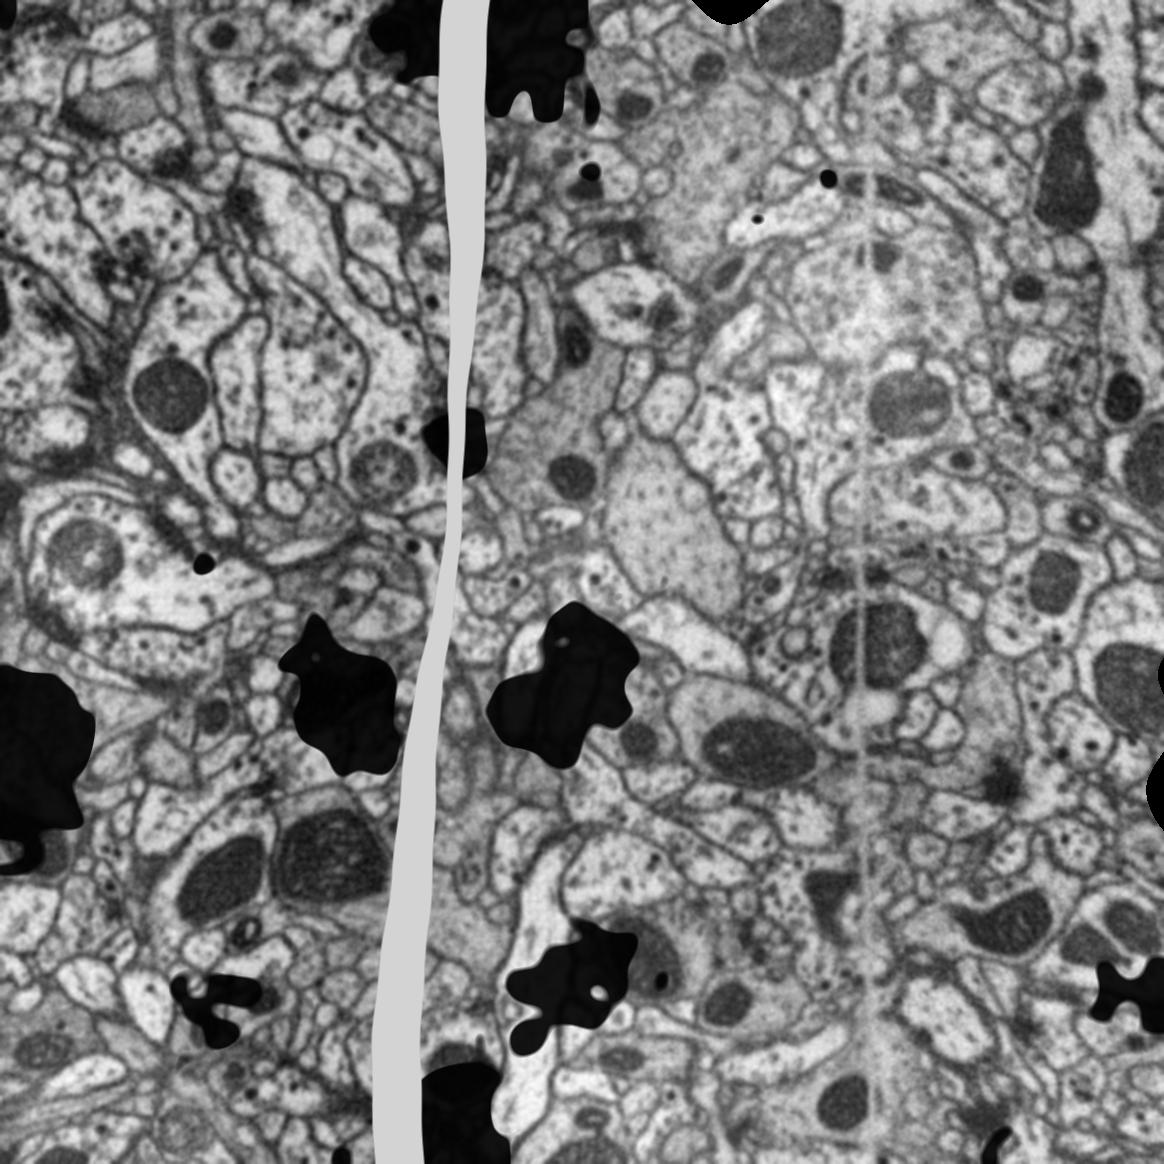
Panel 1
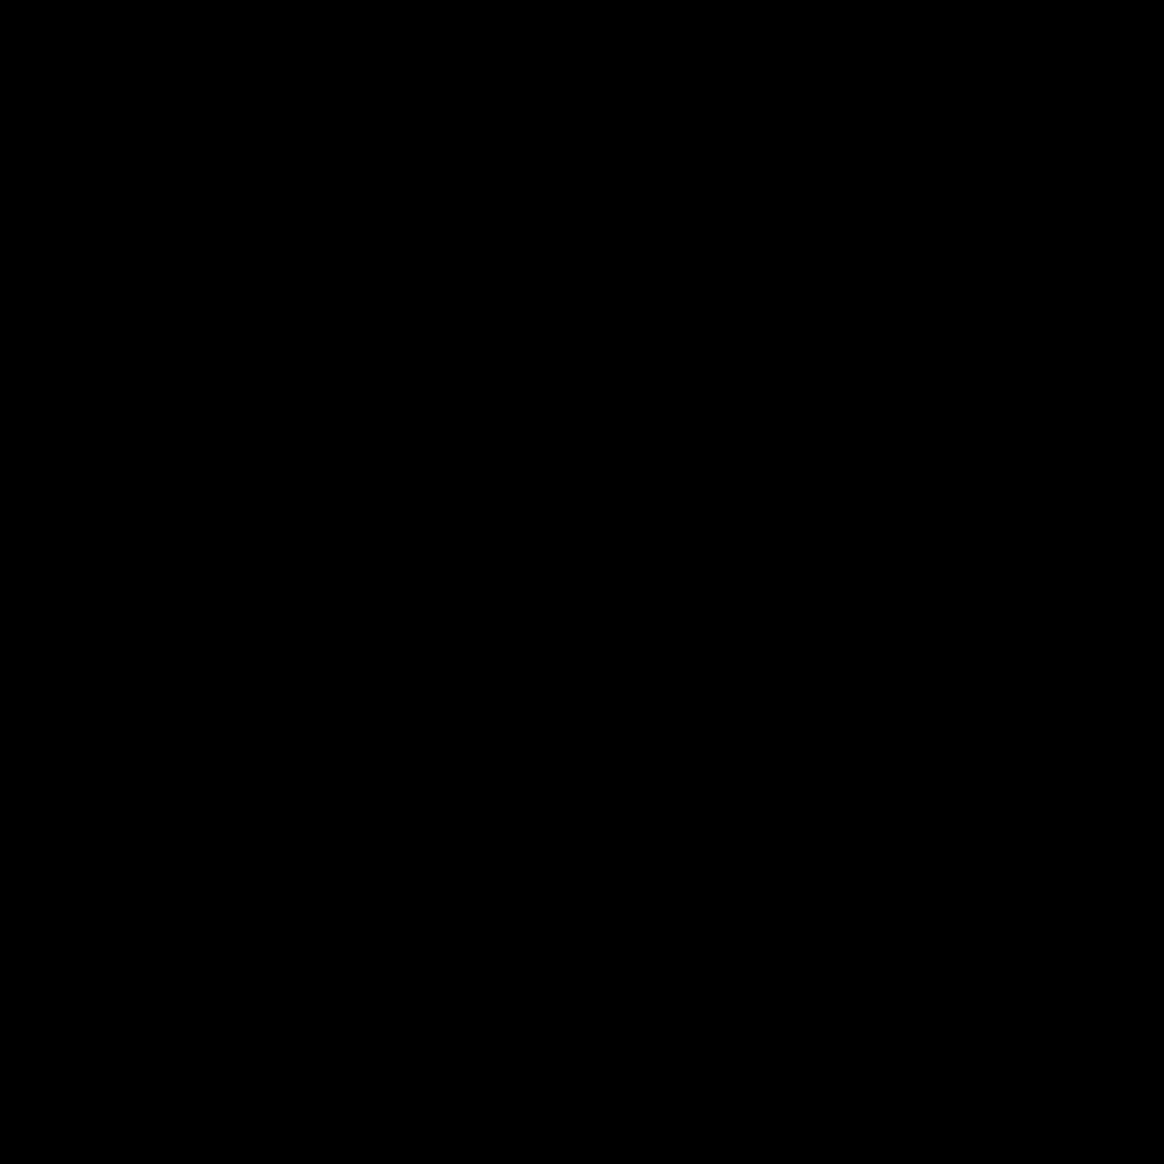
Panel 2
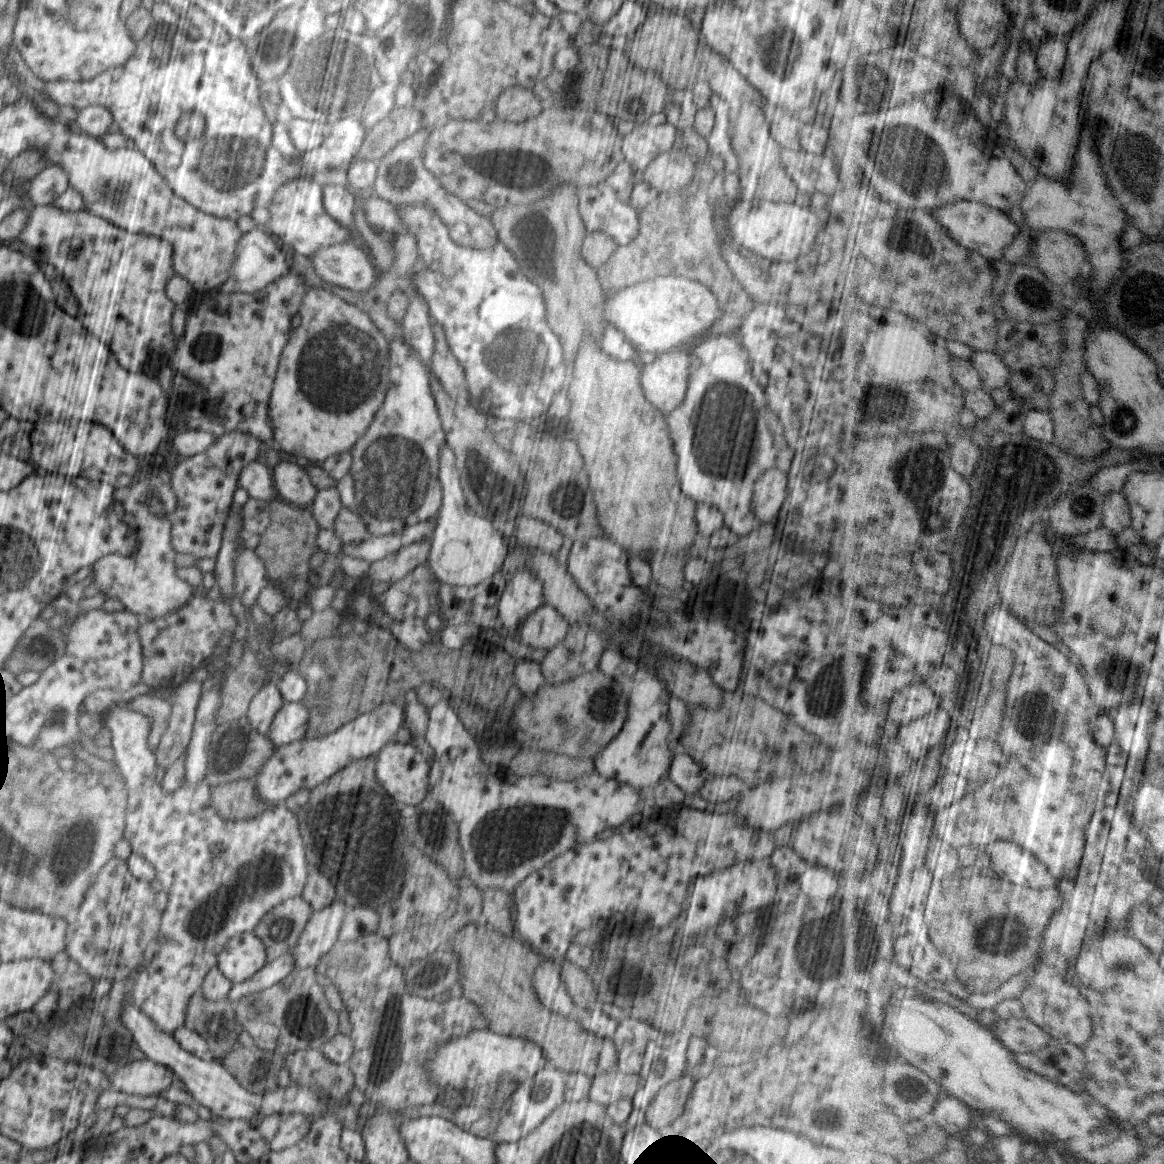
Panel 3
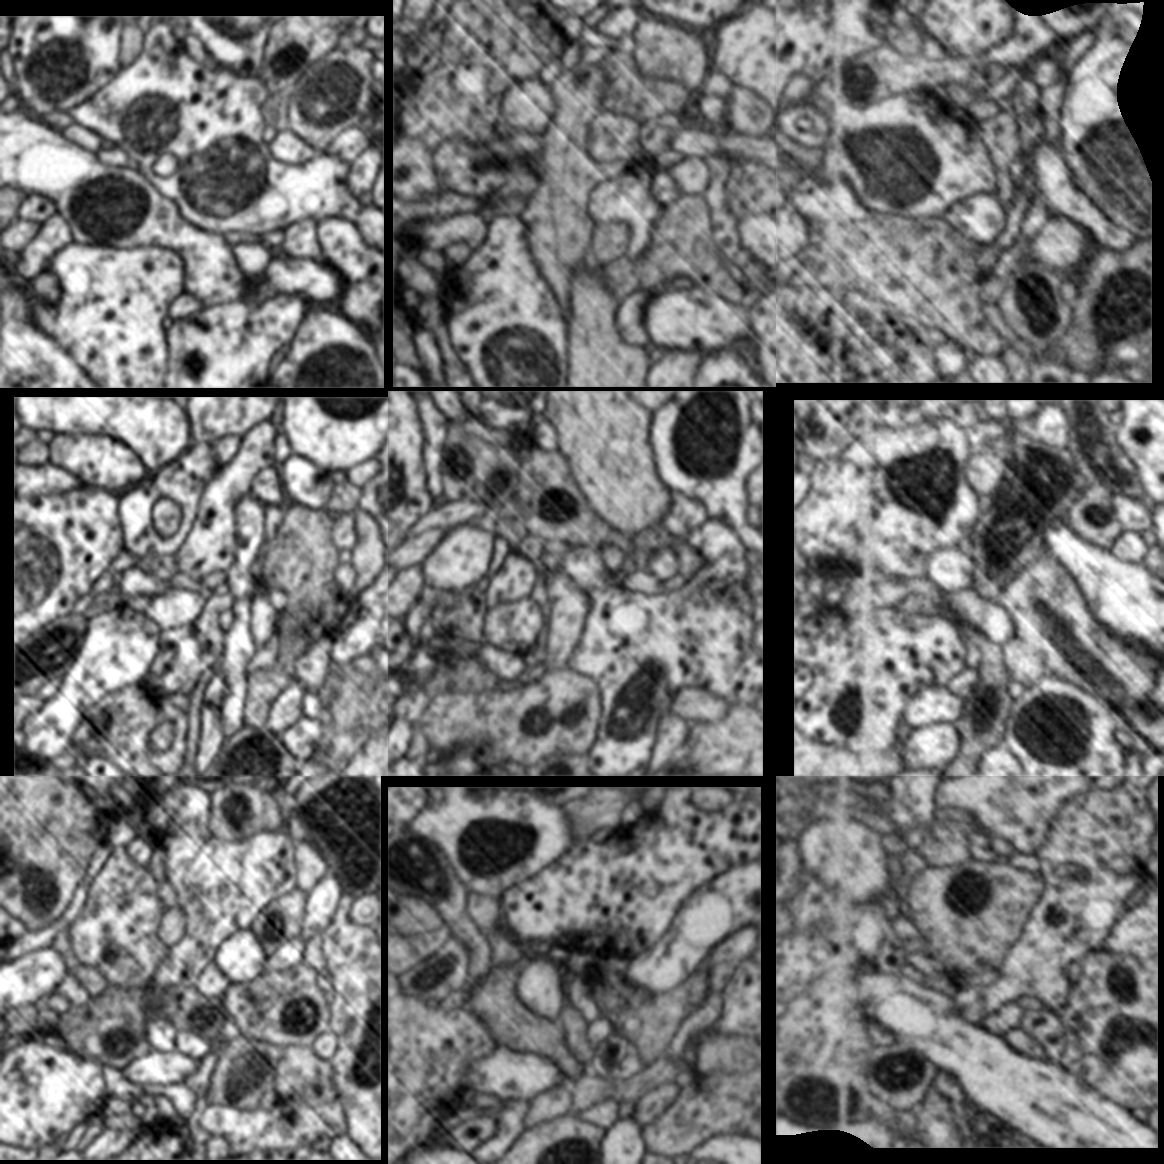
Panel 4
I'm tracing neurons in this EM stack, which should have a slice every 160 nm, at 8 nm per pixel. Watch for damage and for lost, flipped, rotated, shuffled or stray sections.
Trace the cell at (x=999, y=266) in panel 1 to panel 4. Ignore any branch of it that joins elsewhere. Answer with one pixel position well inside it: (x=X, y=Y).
(x=984, y=216)

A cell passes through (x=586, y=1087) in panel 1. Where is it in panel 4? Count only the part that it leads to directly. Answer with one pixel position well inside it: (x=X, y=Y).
(x=510, y=1123)

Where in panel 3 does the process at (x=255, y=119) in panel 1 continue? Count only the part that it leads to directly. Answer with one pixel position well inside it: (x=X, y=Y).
(x=340, y=204)

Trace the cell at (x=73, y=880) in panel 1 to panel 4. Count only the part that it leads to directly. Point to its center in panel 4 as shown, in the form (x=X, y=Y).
(x=117, y=933)

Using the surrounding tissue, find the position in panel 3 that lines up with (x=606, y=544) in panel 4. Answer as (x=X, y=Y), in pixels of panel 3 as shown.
(x=619, y=542)

